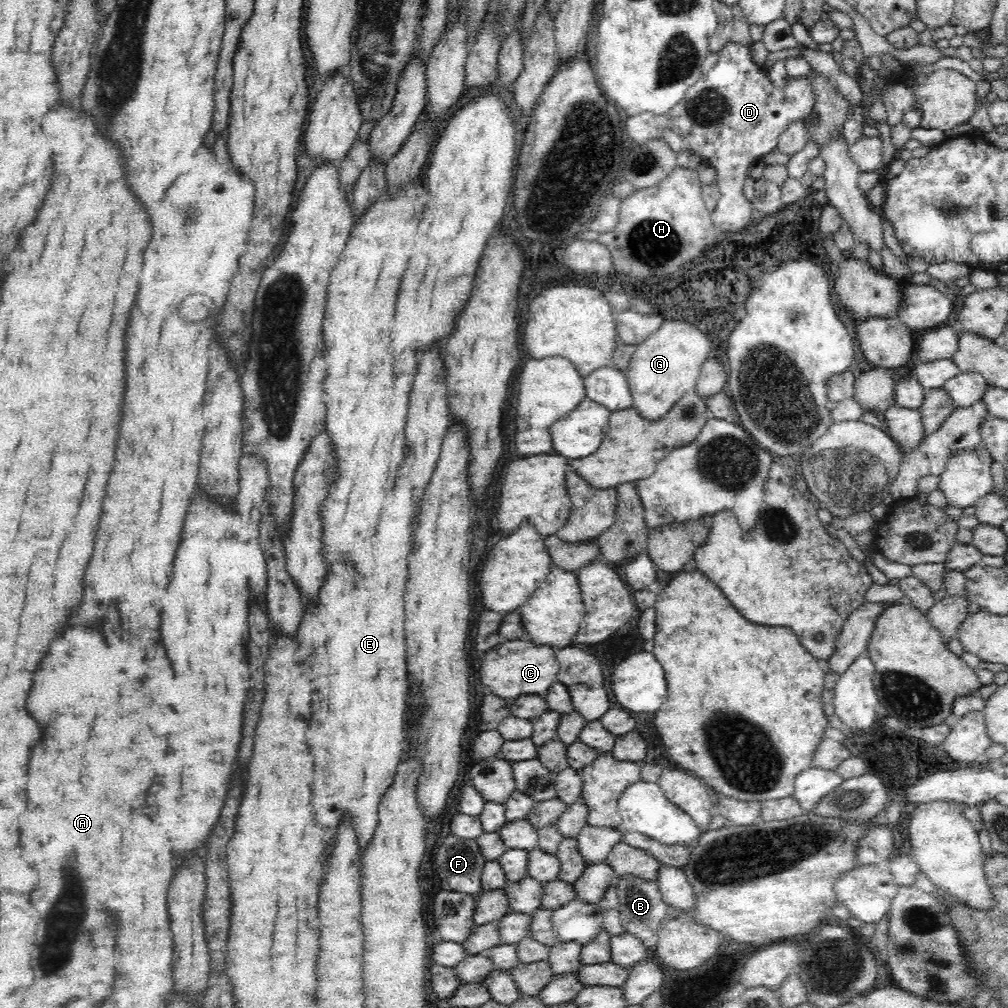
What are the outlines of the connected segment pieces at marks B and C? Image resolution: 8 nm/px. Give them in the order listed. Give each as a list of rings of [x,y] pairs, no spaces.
[[[623,877],[615,884],[619,896],[619,915],[626,933],[640,941],[652,938],[670,907],[662,901],[656,881]]]
[[[506,640],[492,648],[480,668],[480,680],[500,698],[518,698],[522,694],[545,697],[548,688],[556,680],[558,660],[554,658],[554,650],[550,646],[534,646],[532,642],[522,640]]]

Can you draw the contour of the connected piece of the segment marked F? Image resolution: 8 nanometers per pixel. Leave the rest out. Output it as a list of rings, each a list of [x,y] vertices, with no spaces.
[[[452,834],[434,850],[436,874],[442,881],[442,888],[474,897],[482,893],[482,872],[486,861],[476,840]]]

